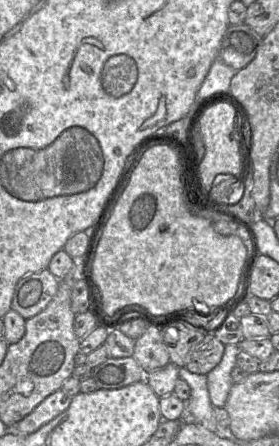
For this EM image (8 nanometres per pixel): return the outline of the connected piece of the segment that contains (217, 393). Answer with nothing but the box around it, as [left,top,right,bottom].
[206,344,239,408]

